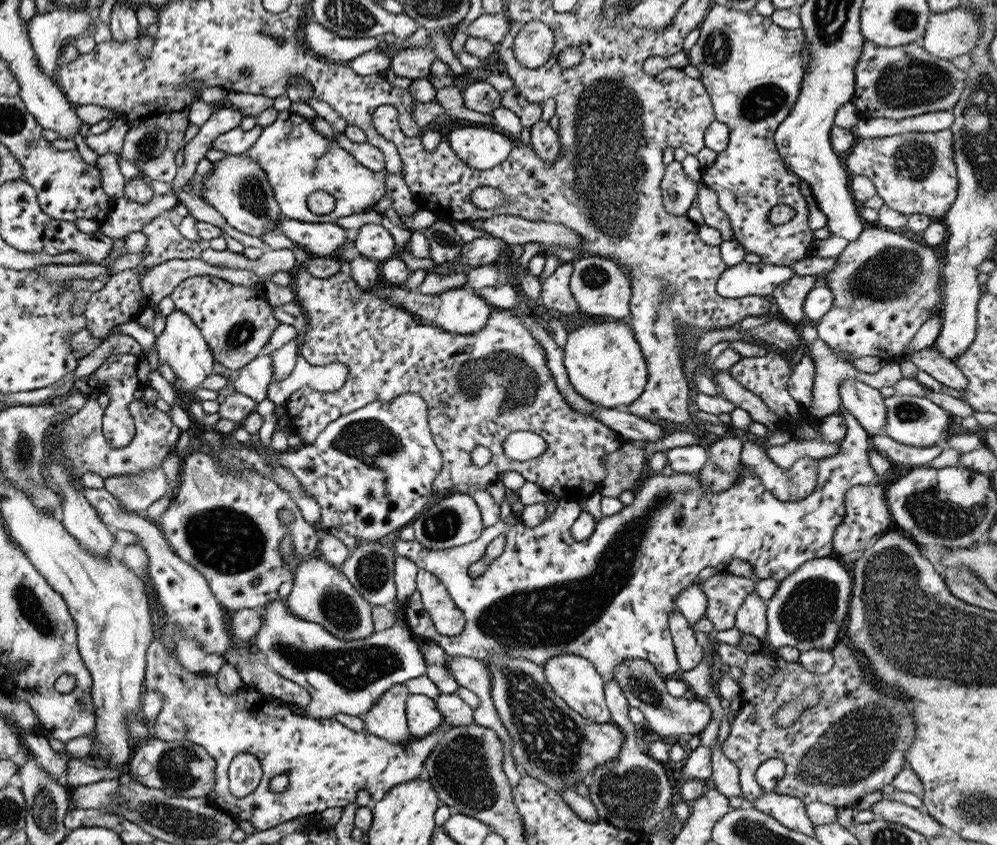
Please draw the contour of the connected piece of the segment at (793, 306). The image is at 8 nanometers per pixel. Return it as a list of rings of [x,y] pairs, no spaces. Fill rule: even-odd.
[[[793,274],[789,280],[773,288],[769,297],[771,302],[777,305],[778,311],[785,318],[785,322],[795,326],[805,320],[801,310],[803,299],[819,282],[820,280],[813,275]]]

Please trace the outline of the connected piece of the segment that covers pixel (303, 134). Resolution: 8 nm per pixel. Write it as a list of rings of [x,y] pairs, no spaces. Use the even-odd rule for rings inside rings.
[[[288,110],[278,112],[277,118],[262,128],[256,142],[246,151],[265,172],[280,214],[299,222],[335,224],[337,218],[372,208],[385,195],[385,174],[365,168],[337,143],[329,143],[317,134],[311,123]],[[315,190],[323,190],[335,199],[335,208],[325,216],[315,216],[307,209],[307,195]]]

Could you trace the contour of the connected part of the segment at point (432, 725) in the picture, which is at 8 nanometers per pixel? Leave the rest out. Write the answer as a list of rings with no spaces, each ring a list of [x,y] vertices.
[[[410,694],[405,700],[406,725],[411,736],[425,738],[443,723],[435,701],[421,694]]]

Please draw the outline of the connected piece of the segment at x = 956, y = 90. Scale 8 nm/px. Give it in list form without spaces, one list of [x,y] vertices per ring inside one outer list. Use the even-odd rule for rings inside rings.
[[[864,40],[854,67],[854,95],[850,104],[860,118],[899,120],[951,110],[965,87],[966,74],[951,61],[927,54],[919,41],[893,48],[881,48]]]

